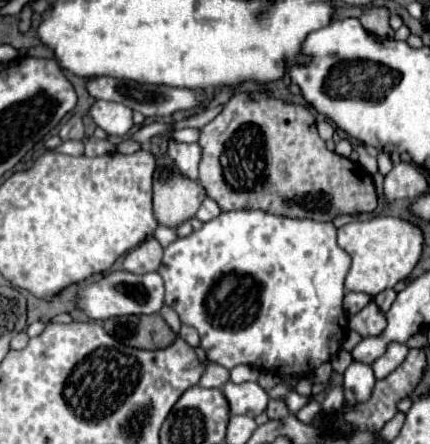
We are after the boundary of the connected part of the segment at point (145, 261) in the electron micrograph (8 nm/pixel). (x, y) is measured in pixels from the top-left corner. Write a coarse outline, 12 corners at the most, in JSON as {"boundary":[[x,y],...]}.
{"boundary":[[145,239],[123,259],[129,273],[157,271],[159,241]]}

